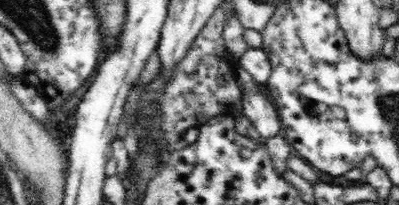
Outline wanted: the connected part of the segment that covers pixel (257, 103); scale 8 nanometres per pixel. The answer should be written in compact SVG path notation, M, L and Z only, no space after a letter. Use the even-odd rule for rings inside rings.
M233 61L233 74L243 98L243 113L247 116L258 134L266 140L282 134L280 117L270 98L256 91L257 82L248 76L240 66L240 61Z

